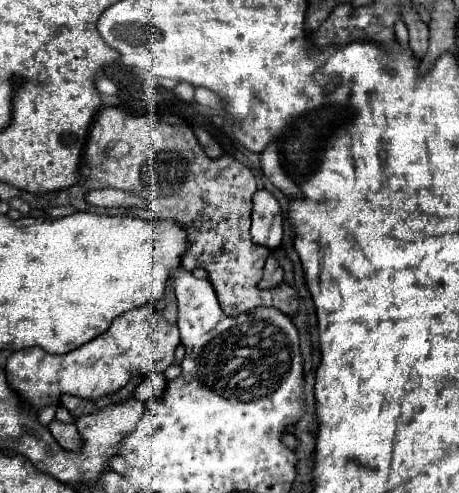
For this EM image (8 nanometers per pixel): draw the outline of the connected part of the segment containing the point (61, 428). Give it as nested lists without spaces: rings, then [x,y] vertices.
[[[53,420],[49,424],[49,430],[51,430],[53,438],[57,440],[57,444],[63,446],[63,450],[75,452],[75,450],[81,450],[83,448],[83,440],[81,440],[75,424],[63,424],[63,422]]]

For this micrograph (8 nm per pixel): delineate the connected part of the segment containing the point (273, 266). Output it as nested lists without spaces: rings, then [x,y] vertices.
[[[269,258],[265,262],[265,272],[263,272],[263,280],[259,282],[259,288],[265,290],[265,288],[275,288],[279,286],[279,282],[283,280],[283,270],[279,268],[277,260],[275,258]]]

